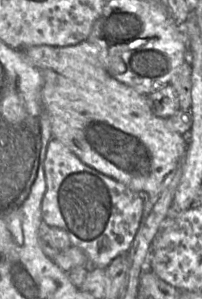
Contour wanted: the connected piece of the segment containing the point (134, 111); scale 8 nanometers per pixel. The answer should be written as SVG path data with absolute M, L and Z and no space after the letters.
M86 40L68 47L42 45L20 50L42 74L41 101L50 118L52 138L69 148L84 164L123 183L136 193L149 195L184 159L186 136L171 130L166 119L153 114L146 95L140 95L115 80L105 69L95 45Z

